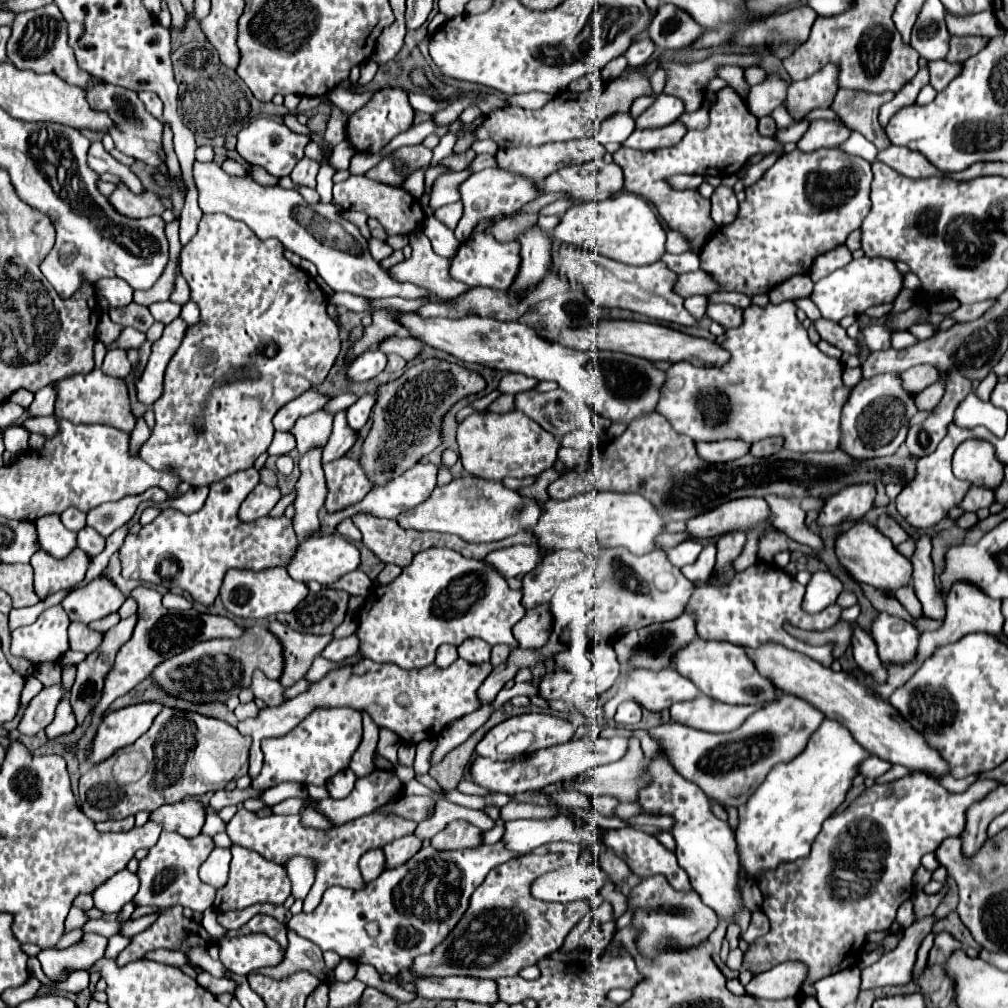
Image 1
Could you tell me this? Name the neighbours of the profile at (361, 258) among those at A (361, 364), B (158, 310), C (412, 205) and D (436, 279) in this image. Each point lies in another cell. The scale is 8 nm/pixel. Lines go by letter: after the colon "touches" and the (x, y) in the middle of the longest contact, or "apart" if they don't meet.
A: apart
B: apart
C: touches (336, 206)
D: touches (413, 284)

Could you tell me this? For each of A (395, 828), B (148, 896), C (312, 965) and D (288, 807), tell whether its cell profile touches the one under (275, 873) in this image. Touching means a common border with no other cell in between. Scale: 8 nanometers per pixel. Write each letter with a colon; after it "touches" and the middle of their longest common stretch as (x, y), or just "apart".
A: touches (259, 854)
B: touches (214, 897)
C: apart
D: apart

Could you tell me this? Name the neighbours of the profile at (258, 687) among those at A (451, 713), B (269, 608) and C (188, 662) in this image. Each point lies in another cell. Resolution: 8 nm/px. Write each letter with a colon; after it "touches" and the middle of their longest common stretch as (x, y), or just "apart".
A: touches (277, 706)
B: apart
C: touches (263, 674)

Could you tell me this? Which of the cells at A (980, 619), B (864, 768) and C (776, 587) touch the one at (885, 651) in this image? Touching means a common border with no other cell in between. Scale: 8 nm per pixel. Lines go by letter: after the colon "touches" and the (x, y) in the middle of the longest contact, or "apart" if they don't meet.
A: touches (918, 647)
B: apart
C: apart

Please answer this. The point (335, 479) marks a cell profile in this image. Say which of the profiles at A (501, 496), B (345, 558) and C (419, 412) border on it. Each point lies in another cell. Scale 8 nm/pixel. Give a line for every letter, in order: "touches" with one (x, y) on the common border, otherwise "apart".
A: apart
B: apart
C: touches (364, 473)

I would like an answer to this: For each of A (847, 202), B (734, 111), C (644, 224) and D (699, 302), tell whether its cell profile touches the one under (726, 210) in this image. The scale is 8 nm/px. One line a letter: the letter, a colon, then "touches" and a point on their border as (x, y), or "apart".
A: touches (734, 220)
B: touches (711, 213)
C: apart
D: apart

